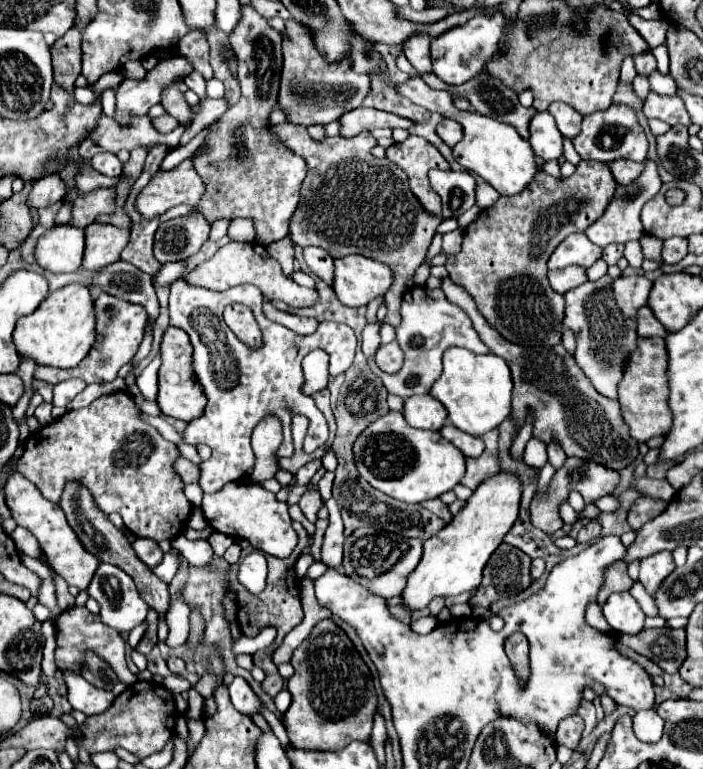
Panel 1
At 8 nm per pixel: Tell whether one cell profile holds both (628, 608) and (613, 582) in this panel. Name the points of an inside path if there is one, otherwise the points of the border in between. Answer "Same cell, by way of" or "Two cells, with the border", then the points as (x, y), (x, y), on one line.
Two cells, with the border (603, 607), (603, 605), (606, 603), (606, 600), (608, 600), (608, 598), (612, 594), (615, 594), (616, 592), (628, 591)

